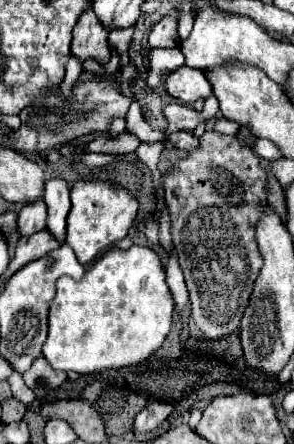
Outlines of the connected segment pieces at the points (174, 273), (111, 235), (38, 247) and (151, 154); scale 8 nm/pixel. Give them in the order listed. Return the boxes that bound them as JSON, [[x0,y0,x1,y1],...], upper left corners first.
[[166,249,189,311],[67,181,137,265],[1,229,59,289],[135,140,165,196]]

